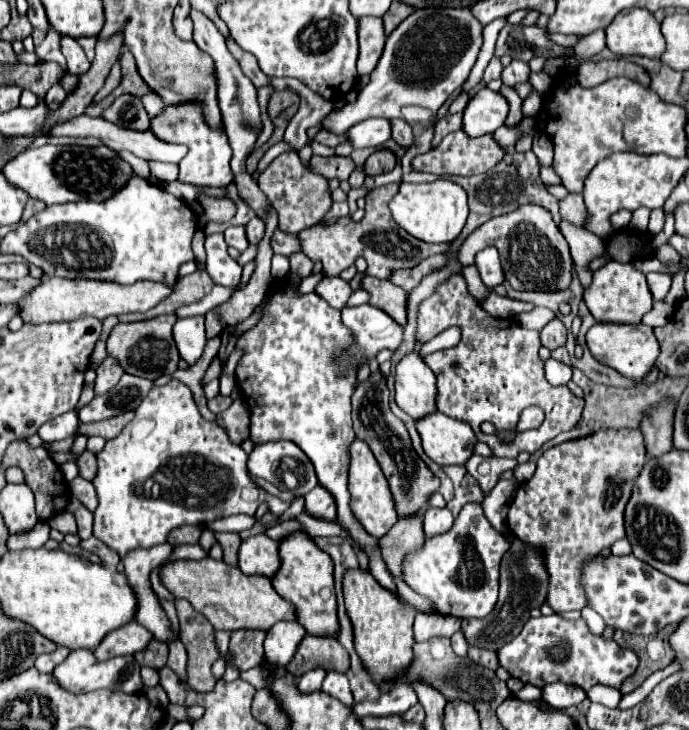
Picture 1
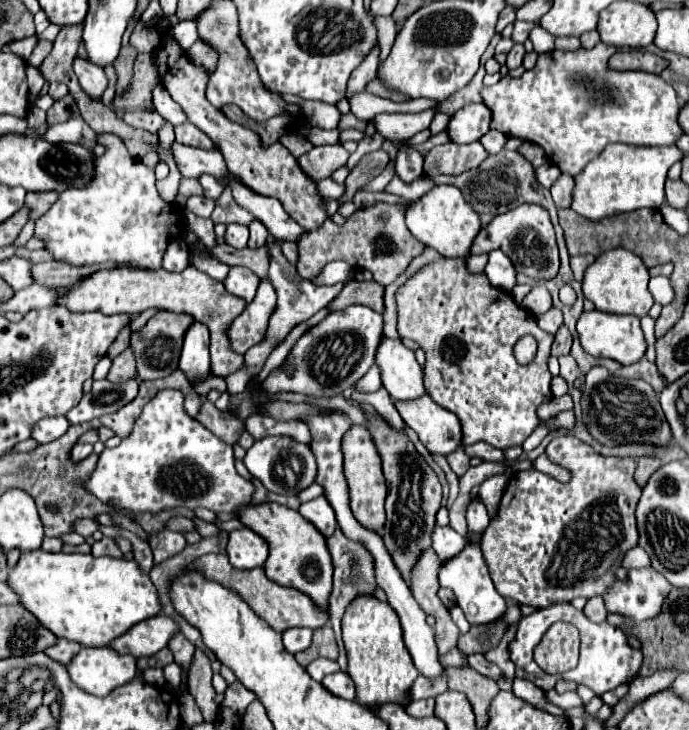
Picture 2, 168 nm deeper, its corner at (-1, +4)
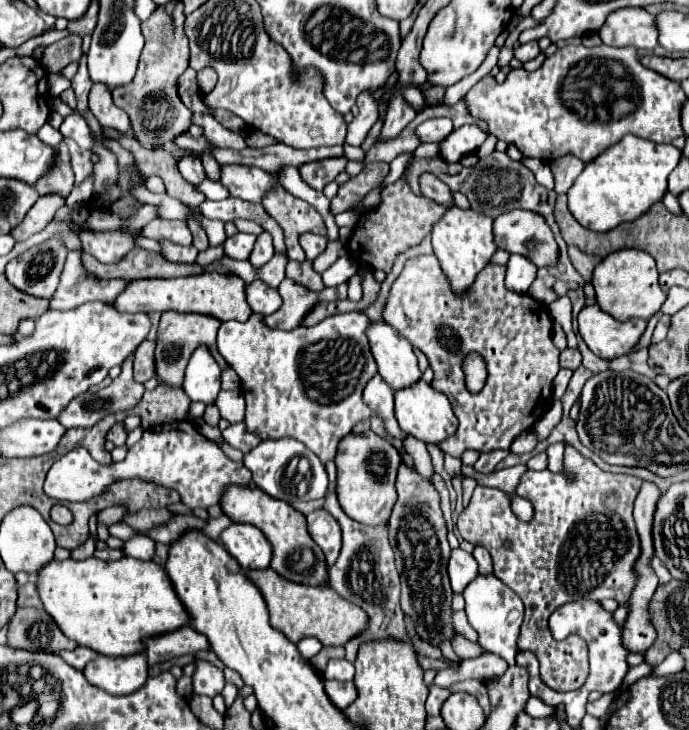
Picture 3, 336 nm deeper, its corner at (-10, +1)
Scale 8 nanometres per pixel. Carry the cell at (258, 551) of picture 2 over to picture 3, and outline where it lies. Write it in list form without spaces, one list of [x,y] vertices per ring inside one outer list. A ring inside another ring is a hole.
[[[233,523],[221,533],[221,541],[243,569],[267,569],[271,563],[271,543],[253,525]]]

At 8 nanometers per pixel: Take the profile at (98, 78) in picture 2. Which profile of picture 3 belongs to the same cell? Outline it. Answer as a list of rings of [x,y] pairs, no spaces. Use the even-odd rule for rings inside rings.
[[[93,83],[89,93],[89,109],[103,127],[113,127],[121,133],[125,133],[131,127],[129,115],[123,109],[115,107],[111,99],[111,89],[107,89],[103,83]]]

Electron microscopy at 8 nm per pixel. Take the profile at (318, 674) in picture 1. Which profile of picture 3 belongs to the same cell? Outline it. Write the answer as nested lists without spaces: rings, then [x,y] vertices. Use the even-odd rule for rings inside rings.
[[[331,659],[323,673],[325,679],[337,679],[337,681],[353,681],[353,675],[355,667],[347,659]]]

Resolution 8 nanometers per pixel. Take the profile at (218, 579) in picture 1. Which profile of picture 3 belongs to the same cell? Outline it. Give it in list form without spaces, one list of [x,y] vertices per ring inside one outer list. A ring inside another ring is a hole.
[[[271,567],[269,569],[249,569],[245,571],[247,579],[257,585],[261,591],[271,625],[287,635],[289,641],[297,643],[301,637],[317,637],[323,645],[345,645],[351,637],[361,633],[367,623],[367,613],[357,605],[341,599],[329,585],[323,587],[307,587],[299,583],[291,583],[277,575]]]

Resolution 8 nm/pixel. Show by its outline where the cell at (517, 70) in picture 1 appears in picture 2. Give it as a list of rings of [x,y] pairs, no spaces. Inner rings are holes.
[[[514,44],[514,48],[508,52],[508,62],[506,62],[506,66],[508,66],[508,68],[518,68],[518,66],[522,66],[524,54],[526,54],[524,44]]]

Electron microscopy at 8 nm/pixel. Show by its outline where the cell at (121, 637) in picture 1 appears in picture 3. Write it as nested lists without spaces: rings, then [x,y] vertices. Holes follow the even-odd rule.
[[[183,625],[175,631],[155,635],[153,639],[145,639],[145,655],[149,665],[169,661],[181,655],[195,655],[199,649],[207,649],[209,641],[205,635],[197,633],[189,625]]]

